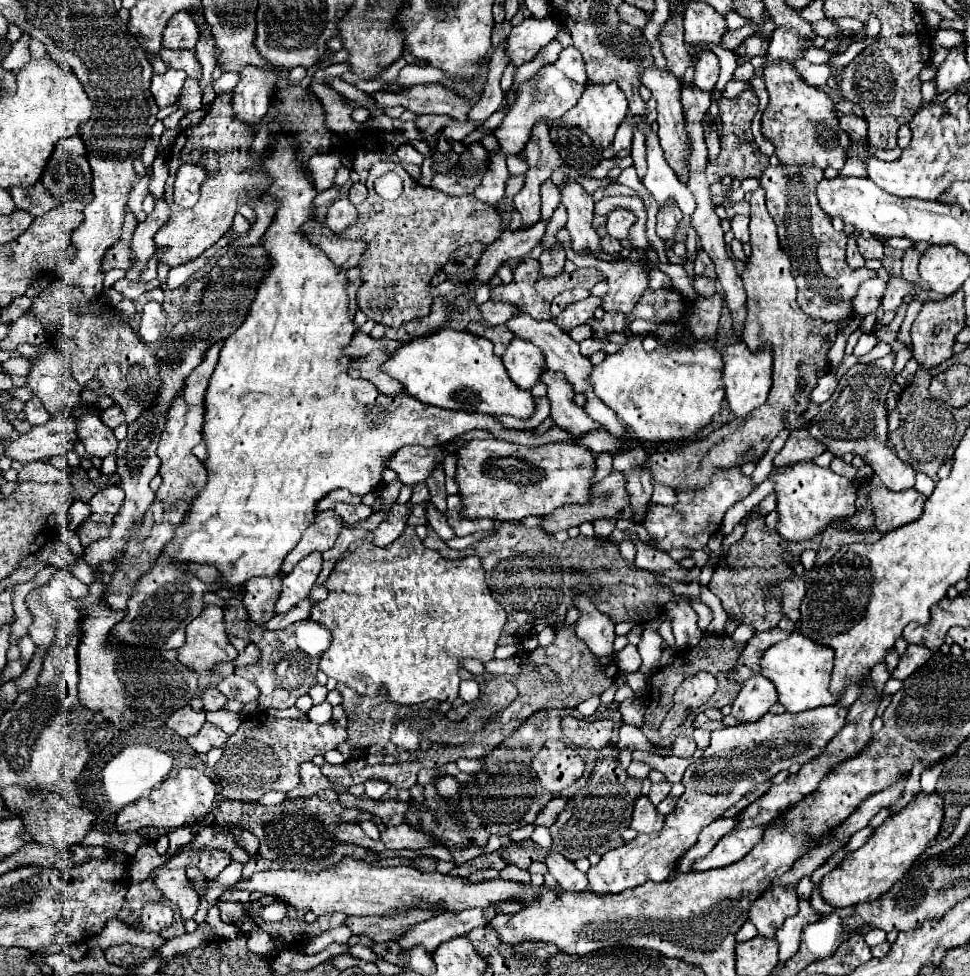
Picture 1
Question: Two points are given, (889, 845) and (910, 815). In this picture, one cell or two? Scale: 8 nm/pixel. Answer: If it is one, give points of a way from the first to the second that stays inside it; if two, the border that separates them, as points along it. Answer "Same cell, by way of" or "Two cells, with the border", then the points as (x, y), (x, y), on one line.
Same cell, by way of (887, 842)

